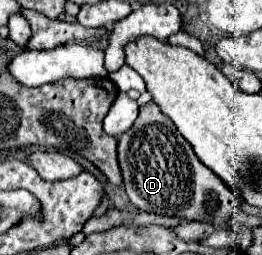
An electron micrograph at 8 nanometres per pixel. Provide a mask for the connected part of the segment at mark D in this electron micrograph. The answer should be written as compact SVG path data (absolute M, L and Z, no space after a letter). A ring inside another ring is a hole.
M154 102L144 104L132 128L118 138L118 164L126 194L140 212L184 218L186 222L208 222L214 228L228 230L228 220L242 210L244 200L232 194L232 190L196 158L192 146L188 146Z

